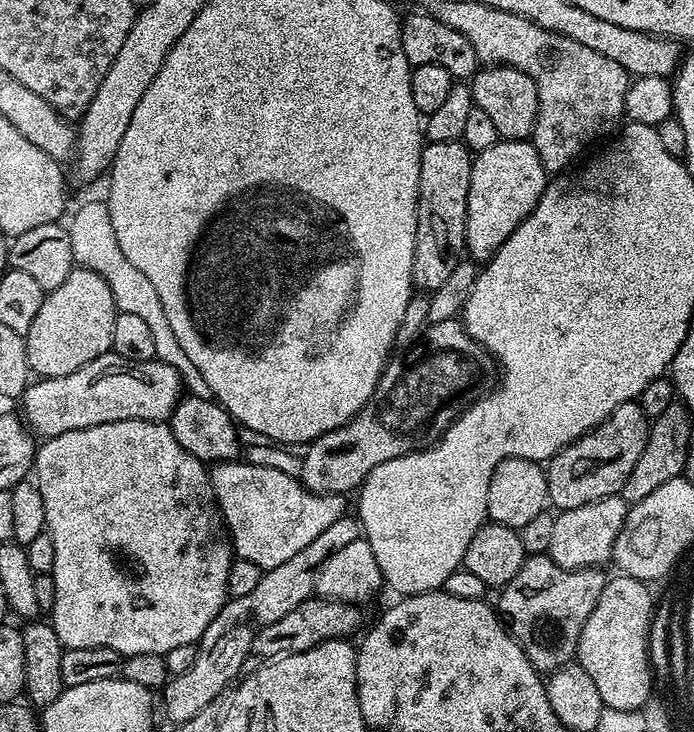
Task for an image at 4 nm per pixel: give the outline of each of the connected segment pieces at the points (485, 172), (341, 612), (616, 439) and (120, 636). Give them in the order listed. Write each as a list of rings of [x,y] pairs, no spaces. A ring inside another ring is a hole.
[[[500,139],[497,144],[490,146],[490,150],[475,153],[470,170],[468,217],[464,231],[467,255],[477,262],[488,261],[534,210],[549,179],[536,148],[528,140]]]
[[[313,598],[302,602],[302,606],[290,610],[286,618],[278,618],[278,622],[270,622],[270,626],[266,626],[256,635],[244,659],[244,672],[257,672],[263,664],[268,664],[271,660],[305,652],[327,640],[352,638],[356,631],[357,633],[361,631],[360,623],[363,622],[364,616],[360,611],[357,605],[347,604],[341,600]]]
[[[639,403],[623,404],[612,411],[597,428],[591,428],[585,436],[578,437],[573,444],[567,444],[559,454],[547,461],[548,499],[551,507],[563,510],[586,506],[590,502],[619,494],[626,478],[630,478],[630,470],[634,470],[634,462],[638,462],[638,457],[642,455],[642,446],[646,446],[649,423],[650,417],[642,411]]]
[[[119,420],[118,422],[106,422],[102,426],[90,426],[82,430],[70,430],[66,434],[49,436],[36,450],[34,483],[36,489],[42,494],[42,506],[46,506],[47,535],[51,536],[54,542],[54,566],[50,573],[54,578],[54,606],[50,613],[50,623],[52,629],[58,634],[60,641],[64,643],[65,648],[106,646],[110,650],[118,650],[121,657],[133,656],[134,654],[158,654],[159,656],[163,656],[165,652],[174,650],[174,646],[196,644],[202,638],[206,626],[210,626],[210,622],[214,622],[214,614],[218,614],[218,610],[222,610],[224,603],[230,599],[226,590],[226,577],[230,574],[230,566],[234,559],[234,553],[232,551],[232,541],[228,535],[228,529],[224,526],[224,517],[220,515],[220,508],[216,504],[216,495],[212,493],[212,478],[205,461],[194,458],[194,454],[190,454],[190,450],[182,450],[182,446],[178,446],[178,438],[174,438],[171,427],[167,423],[154,420]]]

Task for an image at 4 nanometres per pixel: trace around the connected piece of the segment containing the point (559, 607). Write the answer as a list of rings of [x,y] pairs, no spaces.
[[[532,554],[525,559],[518,574],[499,589],[499,615],[510,621],[512,635],[522,645],[526,658],[530,658],[537,672],[551,674],[576,660],[582,626],[586,626],[586,618],[590,618],[594,606],[598,606],[598,598],[602,598],[602,590],[609,582],[609,577],[602,573],[600,568],[563,568],[547,554]]]

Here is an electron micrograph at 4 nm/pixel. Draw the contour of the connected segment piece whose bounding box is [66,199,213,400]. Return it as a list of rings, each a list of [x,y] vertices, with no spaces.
[[[103,199],[86,201],[73,214],[72,221],[67,221],[66,227],[70,234],[70,246],[74,246],[74,258],[77,265],[94,270],[94,274],[104,279],[106,286],[110,286],[110,294],[114,294],[114,302],[119,311],[135,314],[136,317],[146,321],[146,326],[150,326],[150,334],[154,338],[155,359],[166,362],[166,366],[174,366],[187,395],[207,400],[213,399],[210,385],[202,379],[202,374],[198,374],[198,366],[194,366],[194,362],[186,358],[182,346],[178,346],[178,338],[174,338],[170,321],[162,311],[162,301],[158,299],[154,286],[150,286],[146,274],[141,274],[126,259],[126,254],[122,254],[122,246],[118,246],[118,238],[114,238],[114,226],[110,222],[110,210],[107,203]]]

